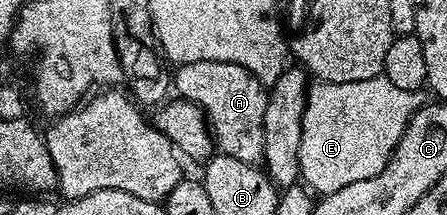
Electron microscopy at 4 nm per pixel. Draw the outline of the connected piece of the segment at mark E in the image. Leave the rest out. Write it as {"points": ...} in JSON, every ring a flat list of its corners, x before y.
{"points":[[385,77,351,83,315,82,306,96,302,118,298,158,301,182,323,196,352,185,352,181,376,177,386,168,408,121,423,102,421,94,396,89]]}

